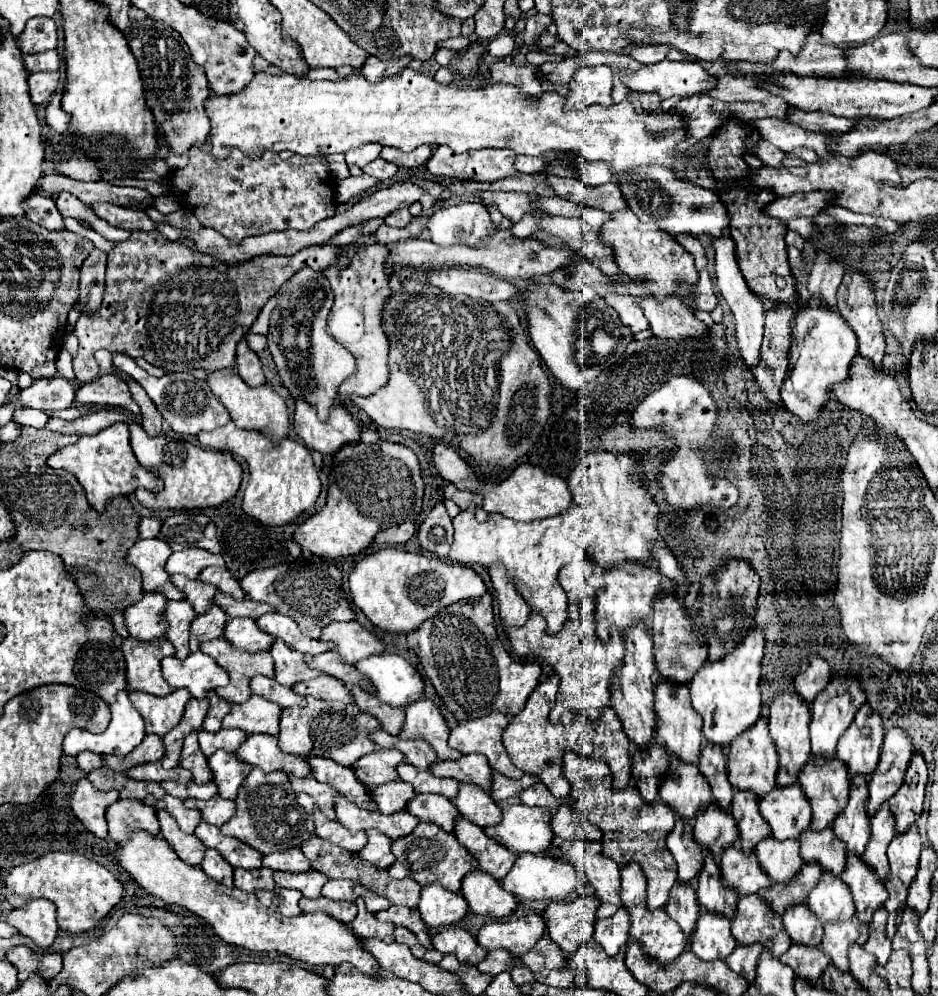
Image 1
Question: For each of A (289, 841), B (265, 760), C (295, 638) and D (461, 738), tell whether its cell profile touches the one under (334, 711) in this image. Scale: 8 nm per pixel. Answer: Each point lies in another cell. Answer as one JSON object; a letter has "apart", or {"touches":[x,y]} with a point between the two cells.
{"A":"apart","B":{"touches":[288,753]},"C":"apart","D":"apart"}

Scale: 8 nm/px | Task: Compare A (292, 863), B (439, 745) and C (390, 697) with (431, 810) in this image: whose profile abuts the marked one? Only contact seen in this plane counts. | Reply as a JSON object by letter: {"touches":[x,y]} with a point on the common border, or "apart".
{"A":"apart","B":"apart","C":"apart"}

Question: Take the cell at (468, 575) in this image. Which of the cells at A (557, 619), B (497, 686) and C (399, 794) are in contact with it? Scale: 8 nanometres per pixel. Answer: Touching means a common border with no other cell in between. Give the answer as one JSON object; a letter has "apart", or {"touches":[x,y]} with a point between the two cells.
{"A":{"touches":[459,563]},"B":{"touches":[443,608]},"C":"apart"}

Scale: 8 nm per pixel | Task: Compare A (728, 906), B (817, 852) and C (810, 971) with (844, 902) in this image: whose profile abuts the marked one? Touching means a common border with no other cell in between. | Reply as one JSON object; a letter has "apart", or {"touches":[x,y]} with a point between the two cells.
{"A":"apart","B":{"touches":[831,872]},"C":"apart"}

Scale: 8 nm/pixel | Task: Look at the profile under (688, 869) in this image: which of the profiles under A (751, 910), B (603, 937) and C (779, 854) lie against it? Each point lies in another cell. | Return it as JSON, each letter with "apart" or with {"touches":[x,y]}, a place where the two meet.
{"A":"apart","B":"apart","C":"apart"}

